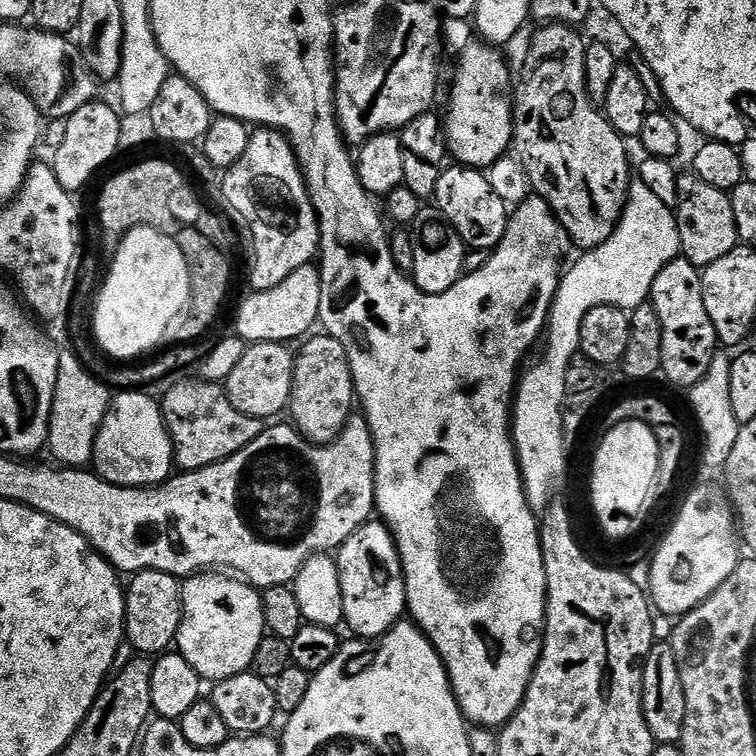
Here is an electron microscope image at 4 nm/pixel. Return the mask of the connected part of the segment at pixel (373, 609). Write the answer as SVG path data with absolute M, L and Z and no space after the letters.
M376 518L366 521L340 545L334 559L342 586L344 624L352 634L360 638L375 638L400 623L406 612L404 571L387 524Z

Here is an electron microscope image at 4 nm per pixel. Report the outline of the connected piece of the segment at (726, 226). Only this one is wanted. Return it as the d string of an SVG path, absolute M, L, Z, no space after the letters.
M694 174L687 175L677 175L674 197L680 250L683 259L703 270L709 264L718 262L718 258L730 254L730 250L738 246L736 223L729 193L719 192L717 188L706 186Z

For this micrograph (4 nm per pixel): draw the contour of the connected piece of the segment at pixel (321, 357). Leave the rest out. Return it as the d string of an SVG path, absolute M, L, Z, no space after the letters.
M327 334L316 335L309 335L294 356L296 369L292 375L290 420L305 441L319 446L335 440L344 428L354 408L354 389L350 362L346 350L342 350L342 342Z

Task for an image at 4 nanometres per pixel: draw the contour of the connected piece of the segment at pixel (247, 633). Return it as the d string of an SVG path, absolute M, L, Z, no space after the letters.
M216 570L197 572L183 581L180 589L180 601L184 611L180 613L180 629L176 635L175 647L179 655L194 666L201 681L215 682L225 680L249 671L254 654L266 635L264 611L260 602L261 593L251 584L232 574L221 574Z

